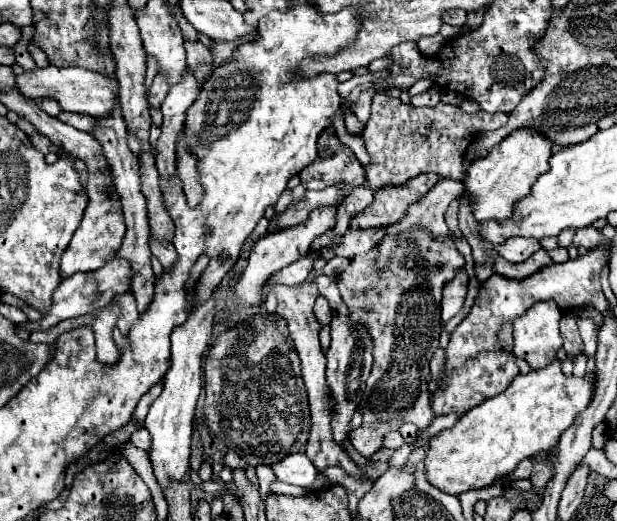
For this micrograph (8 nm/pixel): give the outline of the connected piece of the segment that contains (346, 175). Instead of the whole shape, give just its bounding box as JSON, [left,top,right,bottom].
[299,132,365,194]

